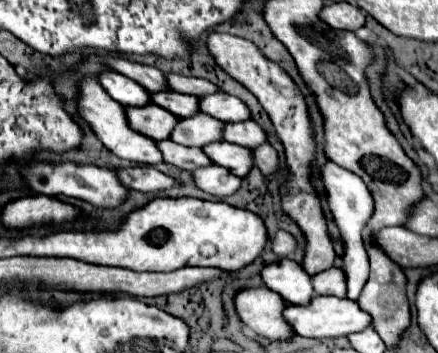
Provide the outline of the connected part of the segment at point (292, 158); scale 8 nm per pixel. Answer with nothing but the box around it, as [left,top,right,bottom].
[207,32,337,276]

